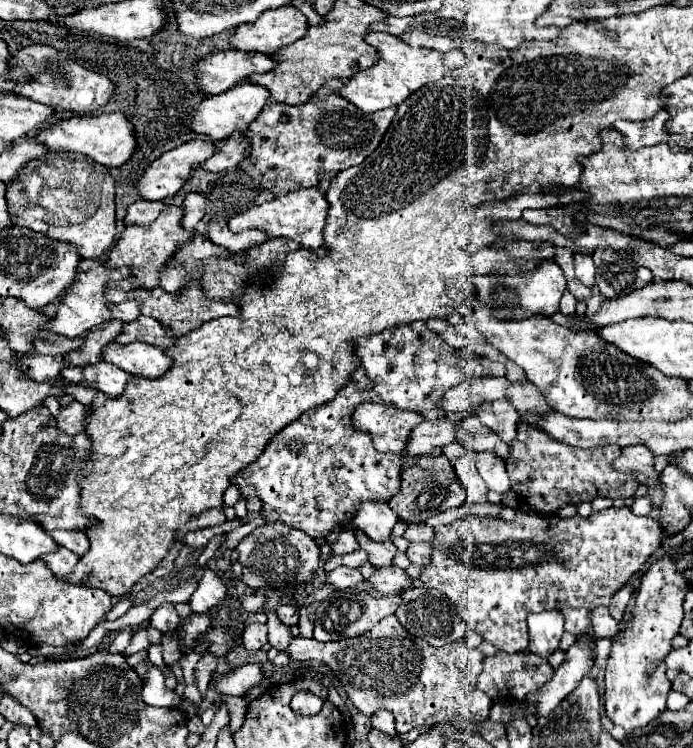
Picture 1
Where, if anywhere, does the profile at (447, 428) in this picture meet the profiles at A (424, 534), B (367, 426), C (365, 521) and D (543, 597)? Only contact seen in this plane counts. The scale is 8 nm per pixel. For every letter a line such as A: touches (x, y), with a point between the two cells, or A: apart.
A: apart
B: touches (409, 434)
C: apart
D: apart

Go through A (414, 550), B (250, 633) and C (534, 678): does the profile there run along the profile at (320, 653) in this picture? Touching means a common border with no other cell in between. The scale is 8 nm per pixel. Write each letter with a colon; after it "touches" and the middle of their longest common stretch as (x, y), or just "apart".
A: apart
B: apart
C: touches (478, 686)

